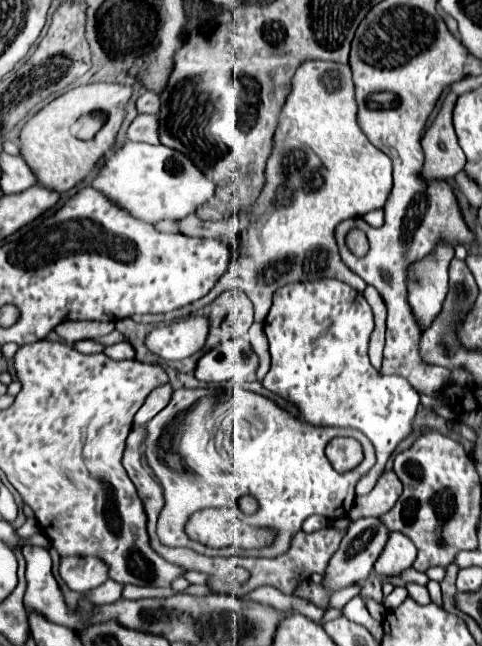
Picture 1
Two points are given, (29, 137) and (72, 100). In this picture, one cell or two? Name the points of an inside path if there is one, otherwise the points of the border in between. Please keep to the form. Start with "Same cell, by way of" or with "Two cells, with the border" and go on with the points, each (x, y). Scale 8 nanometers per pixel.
Same cell, by way of (49, 122)

